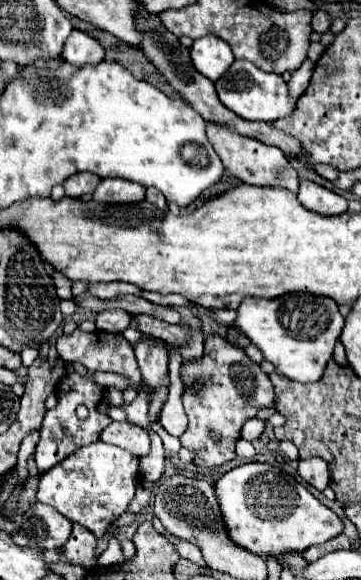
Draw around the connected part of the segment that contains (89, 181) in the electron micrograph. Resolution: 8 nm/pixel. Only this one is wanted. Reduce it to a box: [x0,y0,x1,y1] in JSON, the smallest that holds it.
[64,172,100,198]

